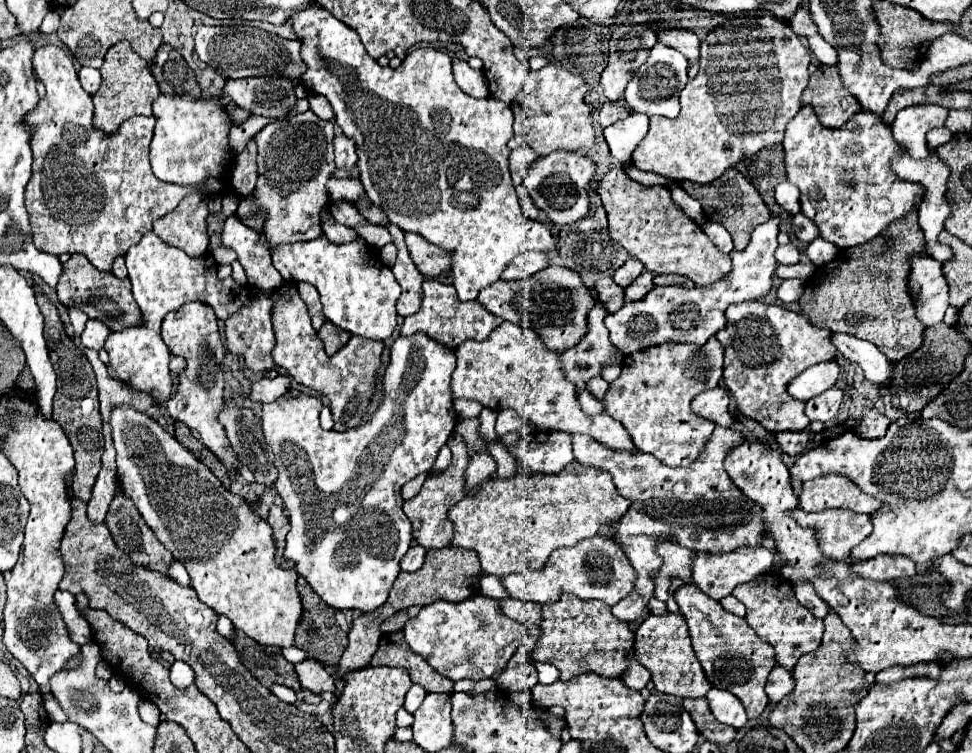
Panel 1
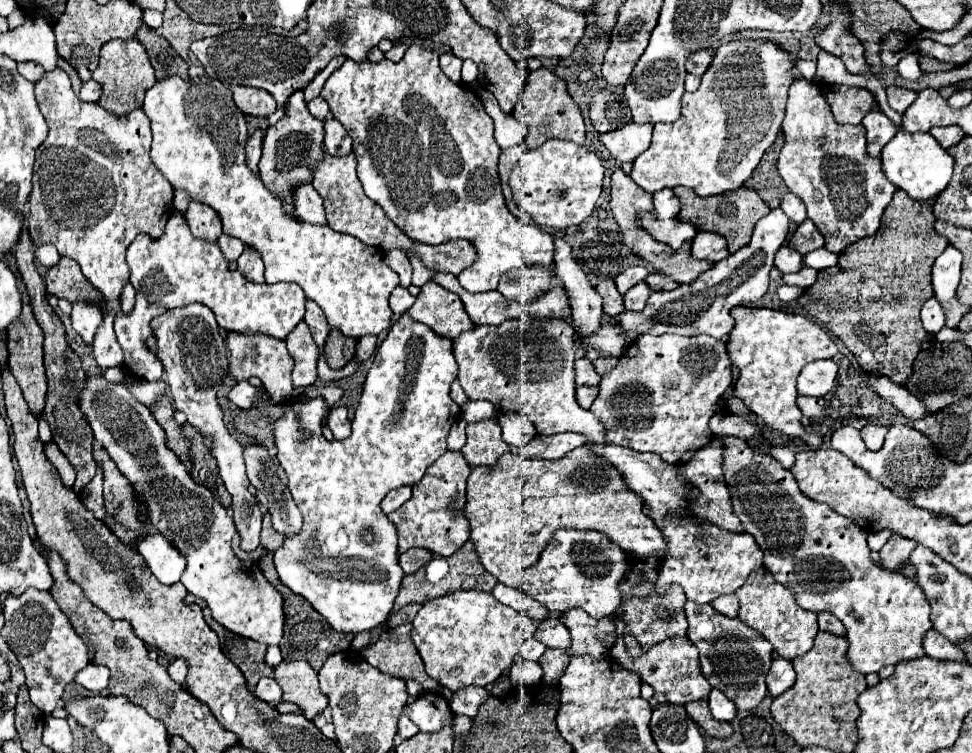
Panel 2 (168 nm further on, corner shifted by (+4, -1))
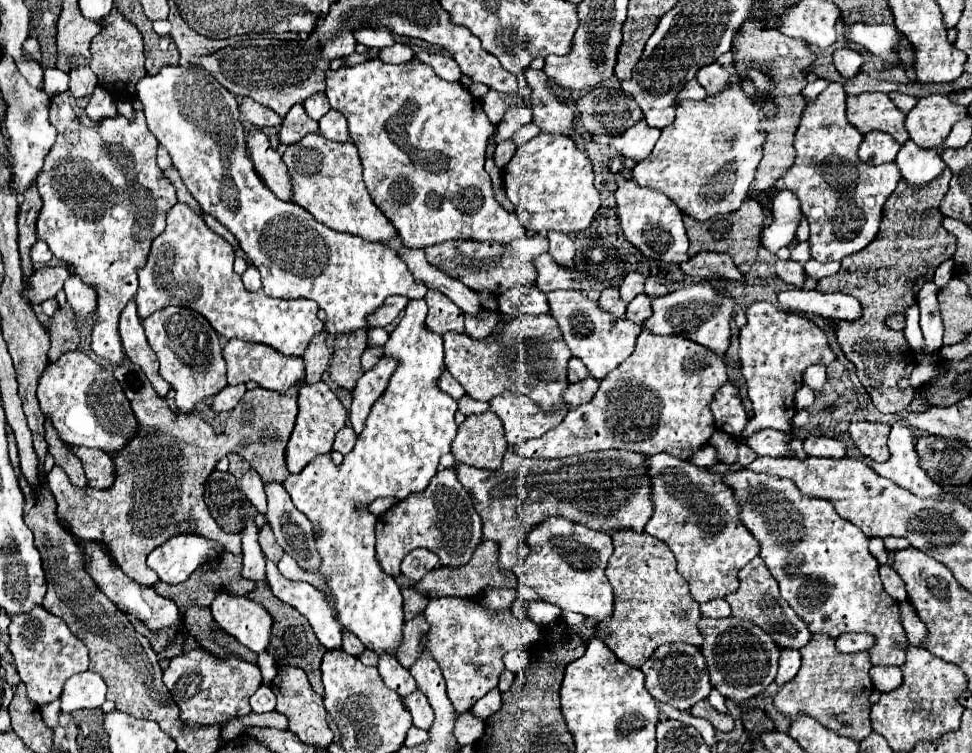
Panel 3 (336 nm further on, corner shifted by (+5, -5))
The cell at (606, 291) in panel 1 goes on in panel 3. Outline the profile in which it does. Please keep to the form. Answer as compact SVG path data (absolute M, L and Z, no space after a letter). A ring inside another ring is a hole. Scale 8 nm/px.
M605 288L599 296L599 308L611 312L617 318L625 316L625 302L619 298L619 290L617 288Z

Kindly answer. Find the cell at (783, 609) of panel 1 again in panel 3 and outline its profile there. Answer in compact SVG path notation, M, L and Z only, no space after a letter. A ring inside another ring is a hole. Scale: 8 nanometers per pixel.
M755 556L741 572L739 572L739 588L737 592L729 594L725 598L733 610L735 618L743 618L743 620L751 620L753 624L757 624L763 632L767 632L769 636L773 636L773 640L779 644L781 650L789 648L789 650L801 650L809 640L811 640L811 632L807 628L807 624L791 610L791 606L781 598L779 594L779 586L777 580L769 574L769 570L765 568L763 560L759 556Z

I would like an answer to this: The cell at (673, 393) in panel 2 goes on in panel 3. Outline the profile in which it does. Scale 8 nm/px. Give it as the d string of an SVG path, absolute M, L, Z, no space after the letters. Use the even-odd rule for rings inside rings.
M643 330L637 338L633 354L601 380L601 386L591 402L579 408L571 408L557 428L549 430L541 438L533 438L517 446L517 452L525 458L565 458L593 450L617 448L639 454L667 452L671 456L677 456L679 460L691 460L691 456L703 444L707 444L709 436L715 432L709 404L717 388L721 388L721 384L729 380L727 374L727 354L717 354L681 336L653 336L651 332Z

